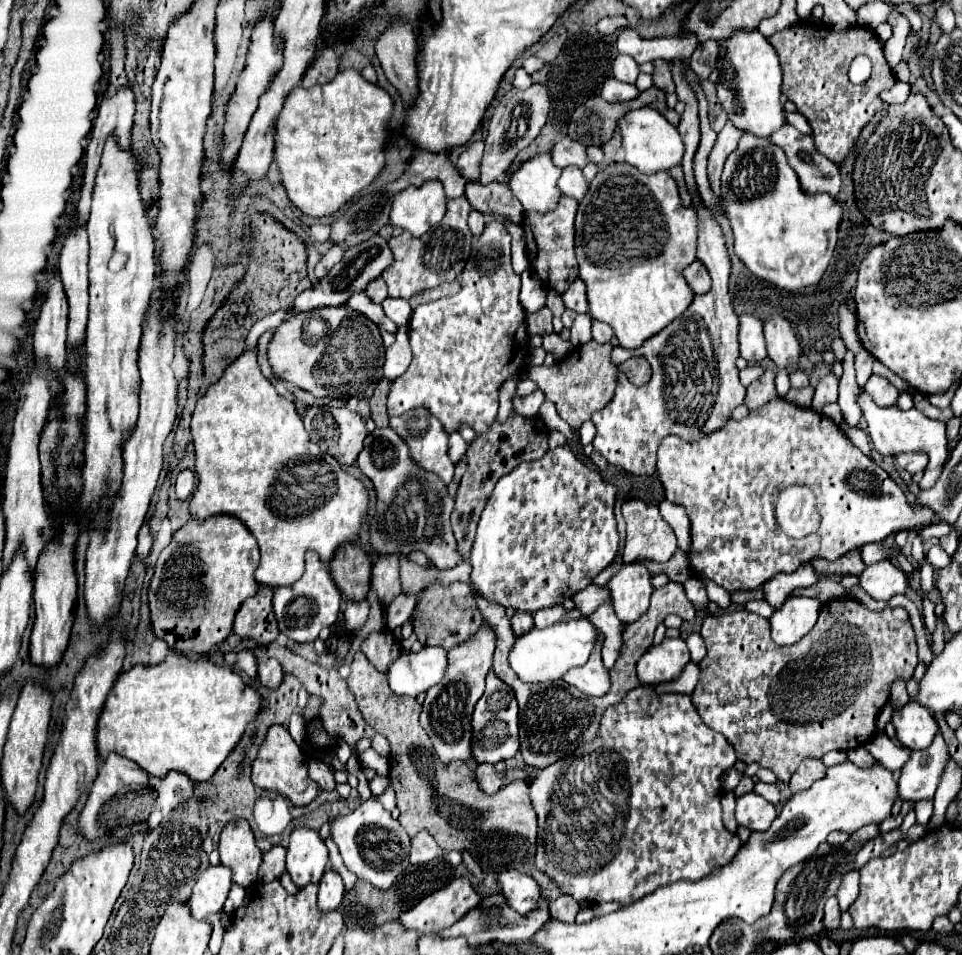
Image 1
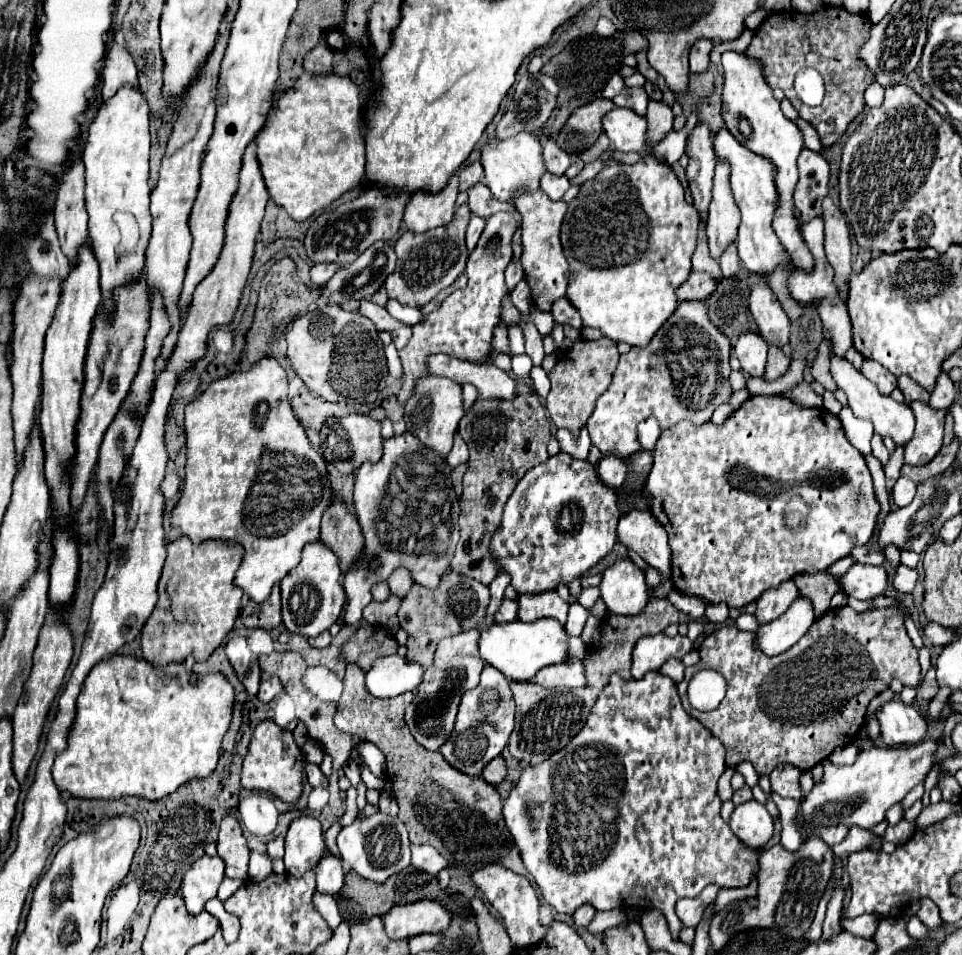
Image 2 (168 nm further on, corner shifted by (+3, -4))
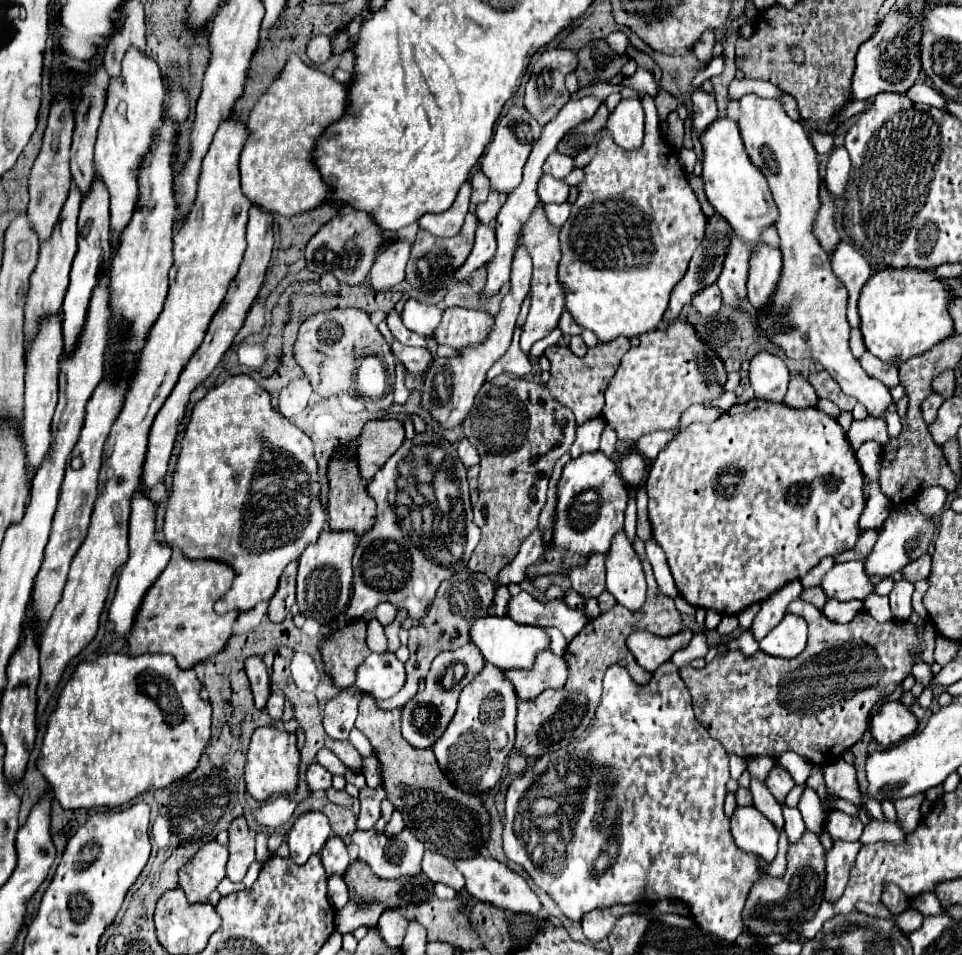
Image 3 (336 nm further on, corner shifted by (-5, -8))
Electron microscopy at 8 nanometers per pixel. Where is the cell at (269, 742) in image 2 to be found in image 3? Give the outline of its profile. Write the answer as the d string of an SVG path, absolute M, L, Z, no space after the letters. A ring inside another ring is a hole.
M258 727L252 735L248 759L246 759L246 789L248 793L264 801L270 795L292 795L298 789L300 771L300 751L296 747L296 735L280 731L276 727Z

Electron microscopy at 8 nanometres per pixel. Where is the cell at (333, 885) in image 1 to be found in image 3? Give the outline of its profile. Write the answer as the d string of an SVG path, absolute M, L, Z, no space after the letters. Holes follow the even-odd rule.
M330 837L324 845L324 849L320 851L320 857L322 857L322 865L324 865L324 871L328 877L344 875L350 865L348 849L340 837Z

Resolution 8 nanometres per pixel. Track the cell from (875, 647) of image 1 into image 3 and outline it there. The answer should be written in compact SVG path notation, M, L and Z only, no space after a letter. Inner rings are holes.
M796 599L792 601L792 605L788 607L788 613L795 615L802 615L808 623L808 645L806 649L796 657L796 659L780 659L780 657L770 657L766 655L764 651L756 651L754 655L744 655L742 651L734 649L730 651L724 659L718 659L714 657L710 663L706 663L704 669L694 669L690 665L682 667L680 669L680 677L682 681L686 683L690 695L692 695L692 707L694 707L694 713L696 713L696 719L708 729L708 733L712 735L712 739L720 741L722 747L726 749L728 755L738 755L738 757L772 757L776 759L780 753L784 751L794 751L798 753L800 757L804 757L806 761L818 765L818 767L824 767L824 765L830 765L832 761L836 761L840 755L844 755L856 741L860 741L860 737L864 735L866 731L866 721L868 721L868 715L870 715L870 709L880 701L884 699L884 695L892 693L910 673L912 673L912 657L914 653L920 653L922 651L922 641L920 641L920 635L918 635L918 627L910 621L886 621L886 623L878 623L876 619L872 619L872 615L868 615L866 611L860 611L850 623L846 625L840 625L840 623L834 623L830 619L826 619L814 605L810 603L804 603L802 599ZM800 683L808 683L806 687L800 687L800 689L806 689L804 693L798 693L798 685Z

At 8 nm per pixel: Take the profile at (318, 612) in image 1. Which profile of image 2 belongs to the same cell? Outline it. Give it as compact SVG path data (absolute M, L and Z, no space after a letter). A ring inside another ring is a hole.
M322 541L308 543L302 561L282 579L282 621L290 633L316 637L326 631L342 613L346 593L342 587L342 571L336 553Z

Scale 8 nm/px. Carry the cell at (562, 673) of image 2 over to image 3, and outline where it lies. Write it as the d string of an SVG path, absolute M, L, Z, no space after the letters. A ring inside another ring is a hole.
M544 651L536 657L534 669L530 669L530 671L524 671L524 669L522 671L506 671L504 675L514 685L520 699L534 699L544 689L562 689L566 685L566 681L568 681L568 663L564 661L562 655L554 655L550 651Z

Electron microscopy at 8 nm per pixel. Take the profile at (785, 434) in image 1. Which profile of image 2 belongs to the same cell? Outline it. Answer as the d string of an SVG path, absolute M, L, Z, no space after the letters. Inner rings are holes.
M782 395L776 397L748 397L748 401L732 411L732 415L722 423L714 425L710 421L702 425L694 425L692 421L680 421L670 429L664 429L656 449L652 451L654 465L652 471L646 477L644 483L644 495L652 499L652 515L658 519L658 523L666 529L668 539L670 539L670 549L672 549L672 585L680 593L688 593L692 597L698 597L710 605L716 605L724 601L730 609L742 609L750 601L756 601L766 589L778 587L782 581L792 579L798 573L818 573L826 571L828 565L834 561L846 557L854 547L868 543L872 537L872 531L876 527L876 517L880 511L880 505L876 501L876 495L872 491L872 477L866 465L864 455L846 439L842 423L838 417L830 415L822 407L800 407L792 401L788 401ZM784 489L792 489L792 495L800 495L802 501L808 505L808 517L804 521L804 527L800 529L790 529L784 525Z

